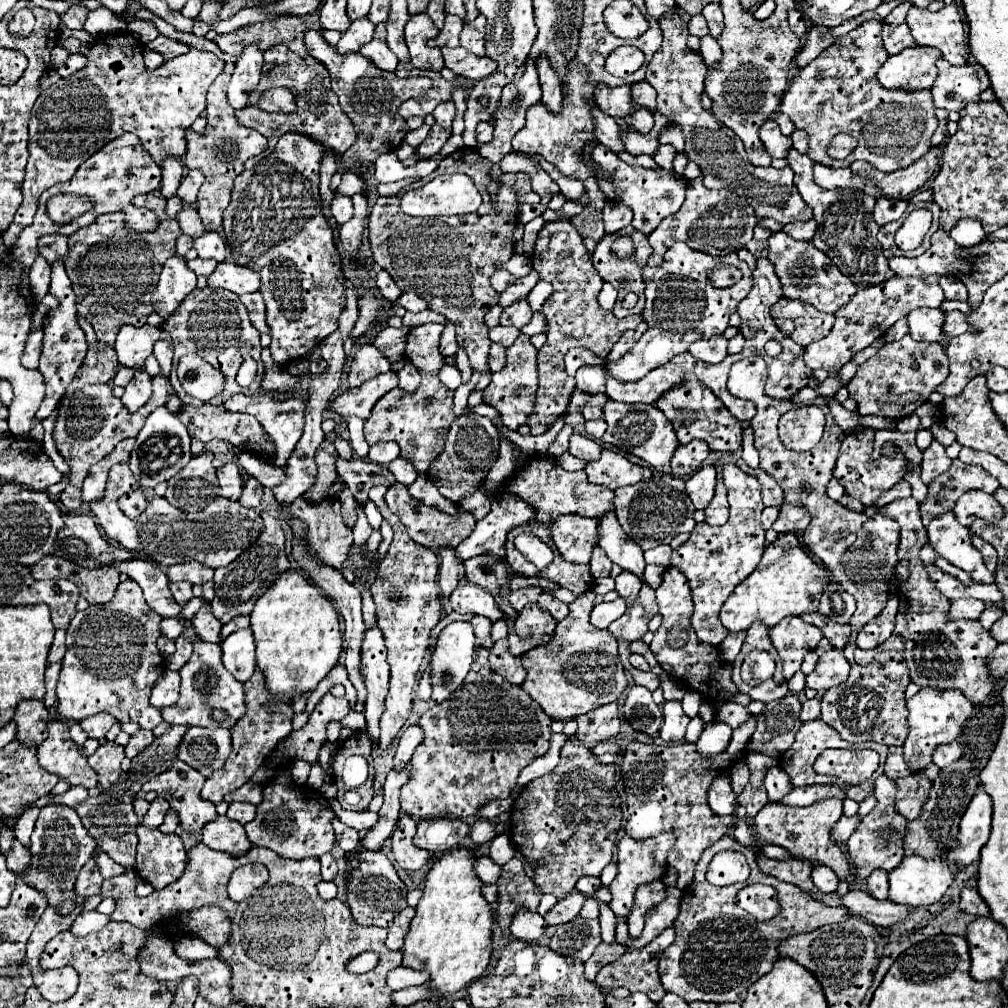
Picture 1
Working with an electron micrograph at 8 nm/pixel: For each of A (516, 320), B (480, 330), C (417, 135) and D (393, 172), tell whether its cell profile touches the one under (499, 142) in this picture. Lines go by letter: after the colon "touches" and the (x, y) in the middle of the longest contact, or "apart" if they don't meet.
A: apart
B: touches (484, 157)
C: apart
D: apart

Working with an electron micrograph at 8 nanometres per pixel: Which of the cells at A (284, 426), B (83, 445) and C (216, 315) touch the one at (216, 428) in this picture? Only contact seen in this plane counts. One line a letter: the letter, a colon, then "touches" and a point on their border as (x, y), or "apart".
A: touches (260, 424)
B: touches (168, 397)
C: touches (185, 402)

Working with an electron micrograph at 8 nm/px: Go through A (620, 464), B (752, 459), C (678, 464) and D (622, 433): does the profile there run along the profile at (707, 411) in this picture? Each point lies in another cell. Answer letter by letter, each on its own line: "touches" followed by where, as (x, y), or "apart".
A: apart
B: touches (741, 441)
C: touches (697, 439)
D: touches (669, 422)

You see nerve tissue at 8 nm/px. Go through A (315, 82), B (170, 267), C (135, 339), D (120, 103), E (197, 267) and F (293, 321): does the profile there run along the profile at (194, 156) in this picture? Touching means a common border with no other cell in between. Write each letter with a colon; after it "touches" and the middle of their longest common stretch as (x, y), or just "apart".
A: touches (254, 130)
B: apart
C: apart
D: touches (209, 88)
E: apart
F: touches (230, 196)

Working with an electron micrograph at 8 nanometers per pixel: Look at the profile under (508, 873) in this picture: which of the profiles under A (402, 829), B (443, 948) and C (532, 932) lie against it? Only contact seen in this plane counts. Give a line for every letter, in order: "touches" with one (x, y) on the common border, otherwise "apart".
A: apart
B: touches (494, 915)
C: touches (515, 912)

